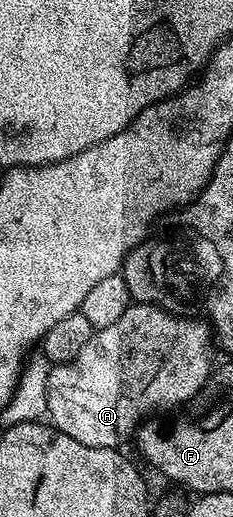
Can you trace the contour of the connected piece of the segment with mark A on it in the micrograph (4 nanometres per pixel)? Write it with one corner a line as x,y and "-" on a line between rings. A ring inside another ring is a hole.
132,303
117,319
117,323
111,324
104,329
96,329
95,334
81,347
81,355
77,355
66,365
55,365
49,375
49,387
47,388
47,417
50,424
61,430
65,435
77,439
77,443
85,443
89,447
101,447
102,449
119,449
122,441
134,434
137,426
148,416
150,409
163,409
166,405
179,405
182,401
187,401
190,397
195,397
202,391
203,385
208,384
213,372
211,365
211,345
213,349
213,330
206,320
192,319
190,317
178,316
158,305
145,305
142,303

